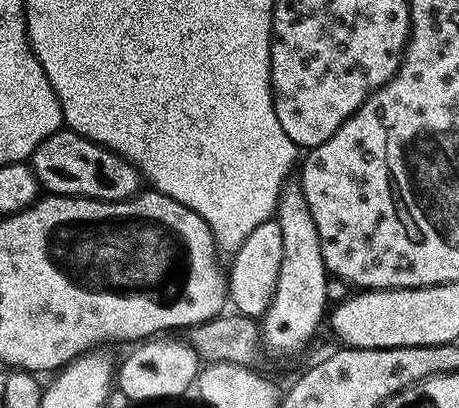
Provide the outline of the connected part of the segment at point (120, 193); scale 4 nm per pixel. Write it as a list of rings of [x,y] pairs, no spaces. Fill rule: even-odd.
[[[60,129],[49,135],[34,151],[32,166],[39,184],[51,195],[120,201],[137,195],[144,183],[137,167],[124,156],[69,129]]]

